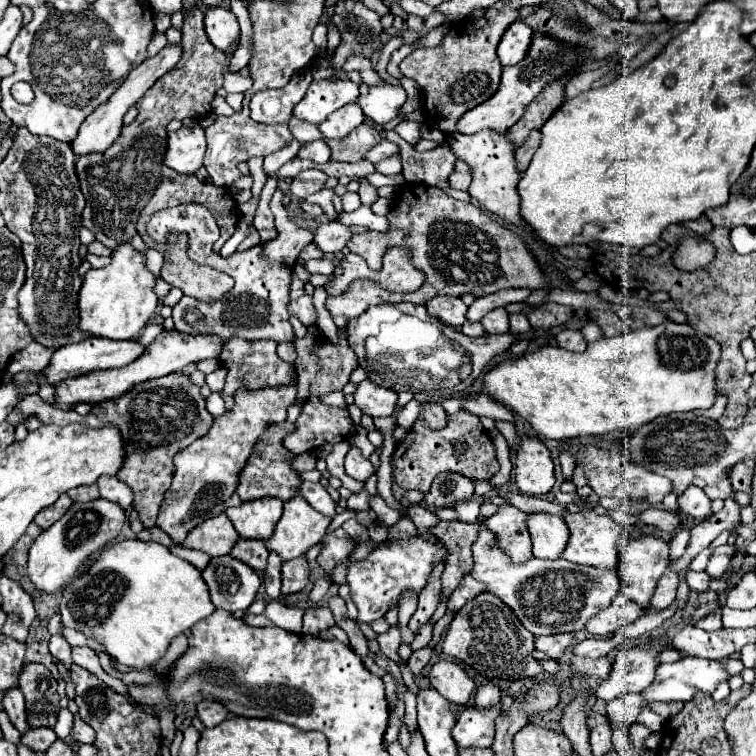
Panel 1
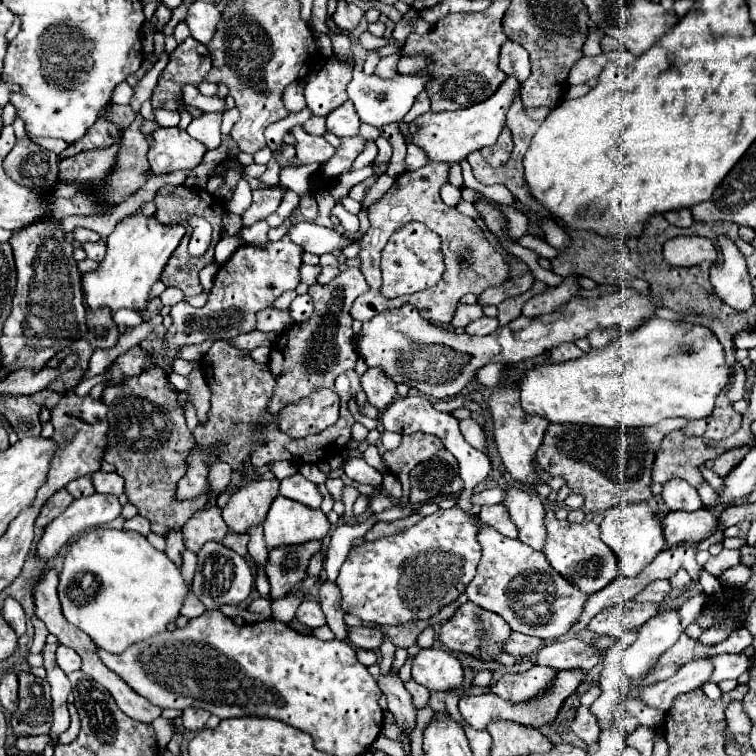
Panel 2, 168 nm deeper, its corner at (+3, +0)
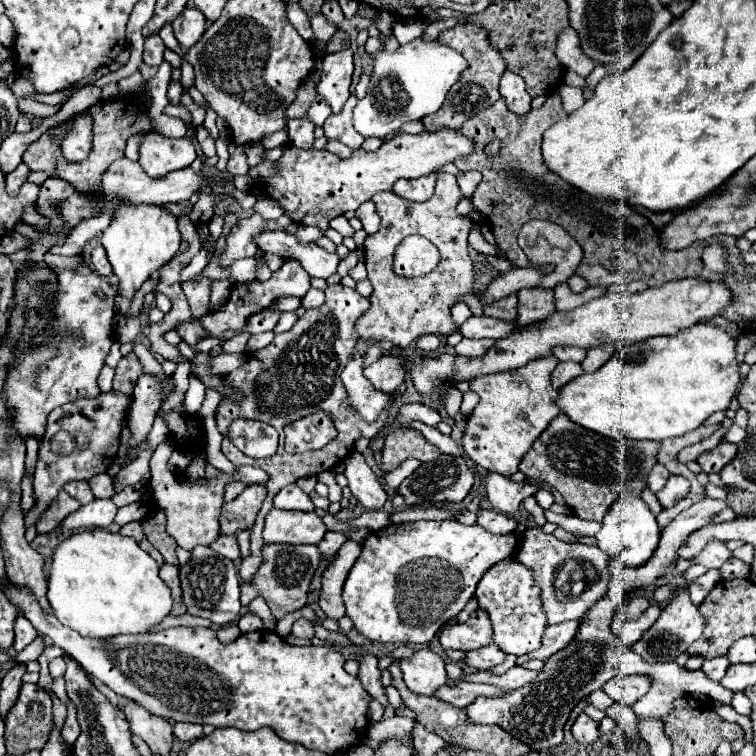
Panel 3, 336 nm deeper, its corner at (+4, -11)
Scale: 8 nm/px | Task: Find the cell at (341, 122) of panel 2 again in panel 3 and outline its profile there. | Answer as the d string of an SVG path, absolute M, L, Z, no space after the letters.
M352 94L350 98L345 102L343 110L339 114L331 114L325 124L323 124L323 130L325 130L325 136L327 138L335 138L339 142L343 142L345 146L357 150L361 146L361 142L365 140L355 128L353 128L353 122L351 122L351 110L353 106L357 104L357 97Z

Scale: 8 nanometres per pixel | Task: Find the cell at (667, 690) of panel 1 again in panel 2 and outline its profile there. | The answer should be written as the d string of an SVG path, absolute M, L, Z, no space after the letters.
M744 653L716 655L712 657L712 663L714 663L714 673L712 673L714 683L720 683L724 679L738 679L742 673L750 671L750 657L746 657Z

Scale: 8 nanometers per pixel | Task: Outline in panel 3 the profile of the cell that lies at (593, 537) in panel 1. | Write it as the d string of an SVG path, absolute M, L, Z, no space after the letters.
M537 526L523 532L515 560L529 566L535 576L539 576L539 584L543 588L543 608L547 608L549 624L559 624L583 616L595 602L601 600L601 596L605 596L611 582L609 556L605 552L601 552L597 546L587 546L581 542L561 542Z

